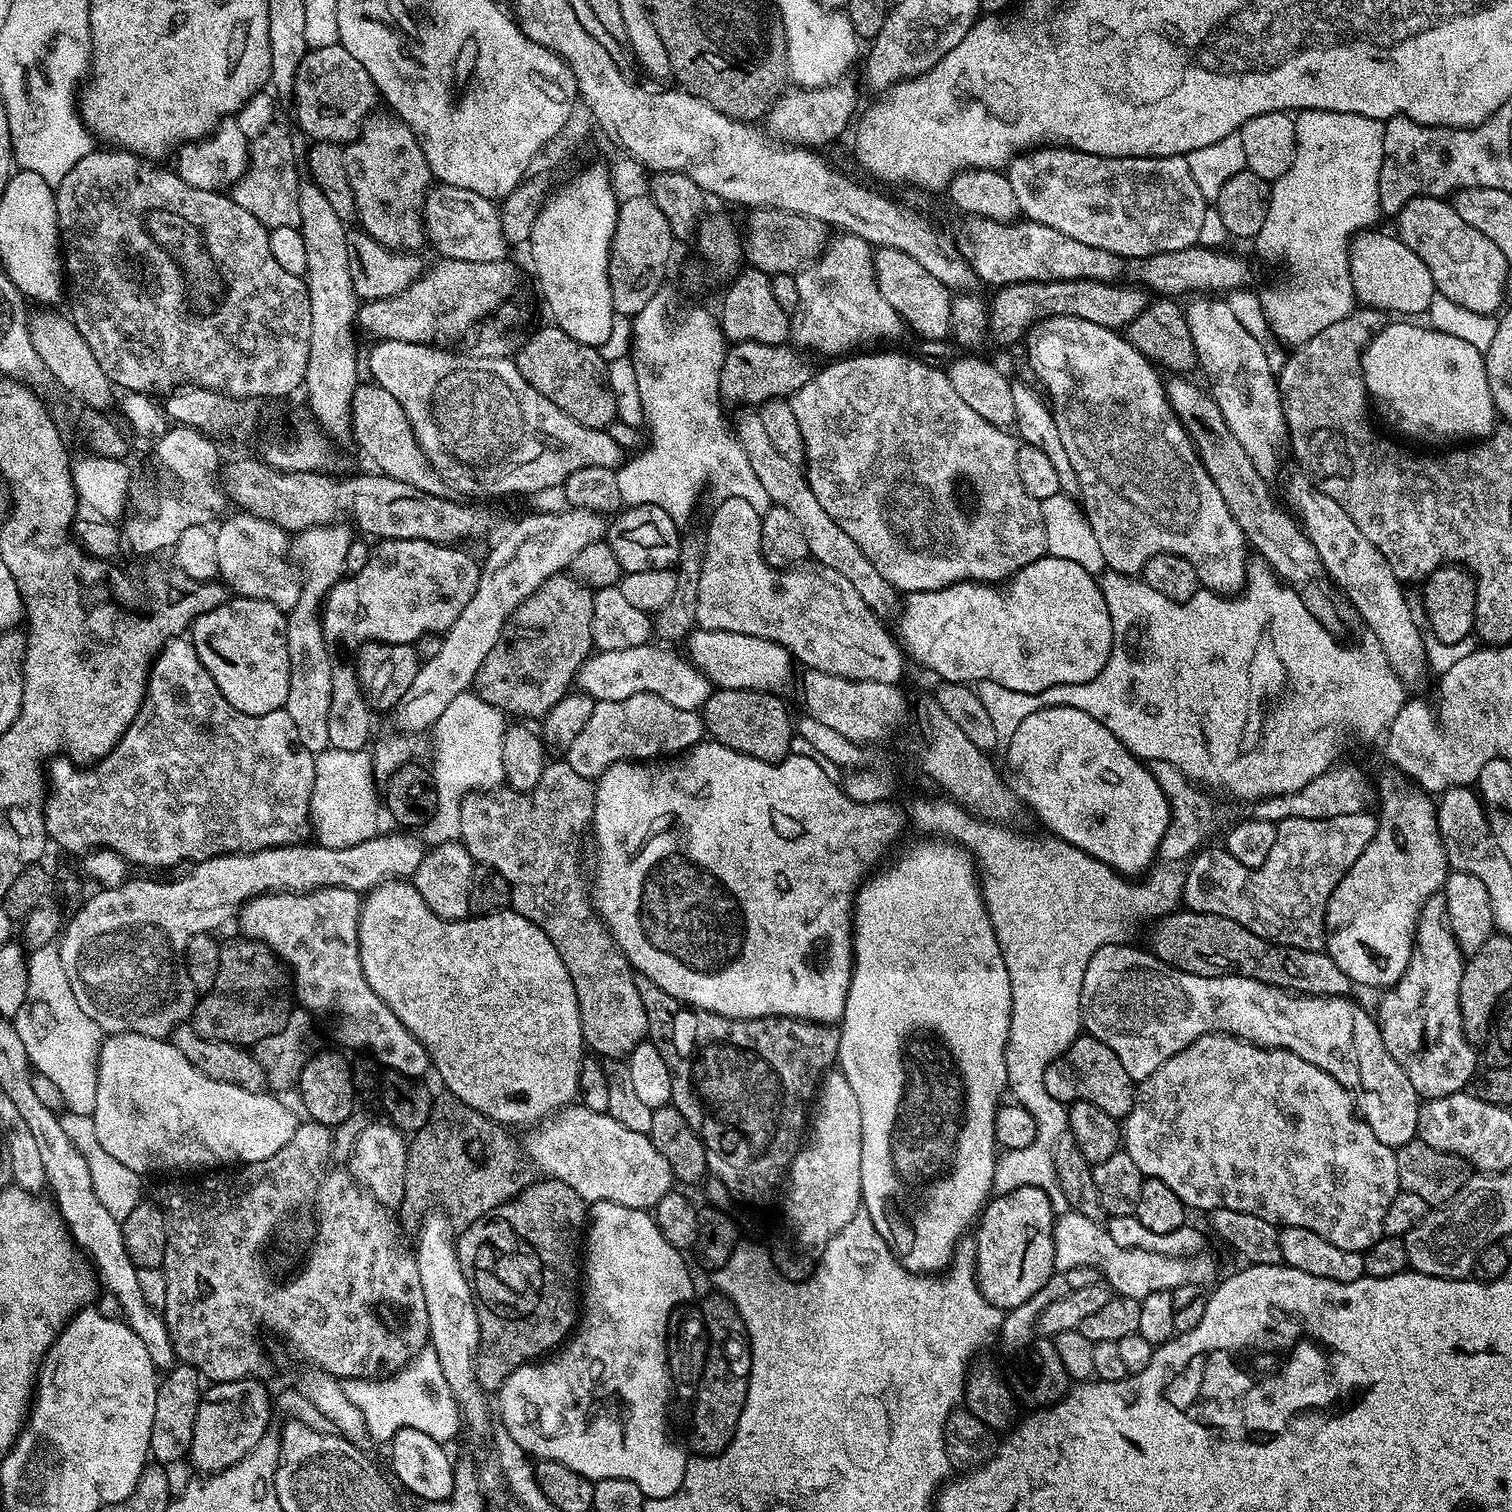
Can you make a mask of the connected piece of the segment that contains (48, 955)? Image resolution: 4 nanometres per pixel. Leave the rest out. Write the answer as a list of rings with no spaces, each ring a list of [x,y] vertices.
[[[53,942],[41,948],[31,949],[28,956],[26,996],[14,1018],[14,1027],[18,1038],[22,1038],[22,1046],[26,1046],[29,1065],[37,1073],[50,1078],[51,1084],[60,1092],[67,1111],[83,1116],[91,1115],[97,1094],[94,1061],[100,1055],[102,1033],[100,1027],[82,1011],[82,1006],[78,1006],[74,990],[70,990],[70,978],[66,978],[66,970],[62,970],[59,943]]]

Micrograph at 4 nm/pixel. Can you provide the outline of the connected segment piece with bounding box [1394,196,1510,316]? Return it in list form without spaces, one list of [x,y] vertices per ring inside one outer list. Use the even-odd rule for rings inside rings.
[[[1438,196],[1414,198],[1396,213],[1394,223],[1394,232],[1399,240],[1407,248],[1414,250],[1414,254],[1418,254],[1422,262],[1426,262],[1439,295],[1450,298],[1450,302],[1456,302],[1458,306],[1466,306],[1466,310],[1474,310],[1474,314],[1490,316],[1501,311],[1500,303],[1505,303],[1506,300],[1504,283],[1510,274],[1510,261],[1502,254],[1502,250],[1498,250],[1498,246],[1494,246],[1494,242],[1490,242],[1490,238],[1486,238],[1486,234],[1482,234],[1482,230],[1474,230],[1470,222],[1458,218],[1453,205],[1447,199]]]

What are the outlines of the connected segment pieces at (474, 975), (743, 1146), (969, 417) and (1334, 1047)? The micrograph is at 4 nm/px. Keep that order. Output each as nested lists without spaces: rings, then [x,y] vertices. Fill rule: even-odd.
[[[388,880],[379,884],[363,897],[360,905],[360,921],[358,922],[358,950],[362,962],[362,974],[366,974],[366,982],[370,982],[370,990],[378,996],[397,1015],[402,1026],[418,1040],[428,1052],[431,1067],[436,1068],[440,1080],[447,1091],[457,1096],[466,1106],[481,1112],[489,1120],[495,1120],[501,1126],[508,1124],[524,1124],[536,1126],[540,1121],[567,1108],[577,1099],[580,1090],[580,1067],[586,1055],[586,1045],[582,1038],[582,1022],[578,1014],[578,998],[574,994],[574,982],[570,982],[570,974],[558,958],[558,950],[554,950],[554,942],[534,926],[522,914],[514,910],[495,912],[489,916],[472,916],[466,920],[443,920],[422,902],[422,894],[418,894],[415,883],[403,880]]]
[[[636,973],[634,986],[637,987],[639,997],[642,998],[643,1009],[646,1010],[649,1039],[660,1049],[662,1058],[668,1062],[670,1078],[673,1080],[671,1107],[677,1108],[682,1114],[682,1118],[686,1118],[690,1122],[690,1126],[704,1143],[709,1173],[715,1179],[722,1181],[731,1190],[737,1201],[749,1200],[750,1203],[756,1204],[759,1200],[766,1199],[779,1184],[781,1187],[782,1181],[789,1175],[792,1159],[802,1147],[806,1129],[810,1124],[810,1105],[815,1101],[820,1081],[828,1075],[840,1055],[839,1027],[814,1024],[806,1020],[792,1020],[789,1016],[767,1016],[761,1020],[730,1020],[727,1016],[714,1015],[713,1012],[678,1008],[678,1001],[673,996],[666,994],[660,987],[655,986],[650,978],[646,978],[640,973]]]
[[[868,356],[861,364],[856,364],[837,376],[828,376],[824,381],[813,379],[801,392],[791,397],[790,403],[794,418],[798,418],[798,430],[802,430],[808,484],[814,490],[818,502],[822,502],[822,510],[826,510],[826,514],[830,514],[830,518],[834,518],[834,522],[838,522],[838,526],[842,526],[842,530],[850,538],[854,538],[862,554],[870,558],[870,562],[878,568],[878,574],[882,574],[886,582],[893,584],[897,592],[937,592],[940,588],[949,588],[961,582],[996,586],[1001,583],[999,580],[1007,581],[1047,553],[1044,509],[1041,501],[1033,498],[1026,490],[1024,479],[1020,476],[1017,437],[986,422],[986,418],[980,417],[975,410],[970,410],[970,406],[966,406],[966,402],[962,402],[962,398],[954,394],[954,386],[950,386],[943,371],[938,372],[918,360],[911,360],[908,356]],[[959,480],[969,480],[980,495],[980,505],[976,508],[976,517],[973,520],[960,509],[960,504],[956,501],[956,483]]]
[[[1121,942],[1102,946],[1094,958],[1090,958],[1084,975],[1082,1028],[1087,1035],[1095,1036],[1098,1042],[1110,1046],[1110,1050],[1118,1054],[1118,1062],[1126,1066],[1126,1074],[1130,1074],[1134,1082],[1145,1080],[1162,1066],[1162,1062],[1174,1058],[1174,1054],[1186,1050],[1186,1046],[1203,1036],[1237,1036],[1262,1048],[1281,1048],[1298,1054],[1298,1058],[1306,1058],[1310,1066],[1318,1066],[1318,1070],[1330,1074],[1330,1078],[1350,1092],[1357,1112],[1386,1146],[1395,1150],[1418,1136],[1416,1127],[1422,1097],[1414,1090],[1402,1066],[1398,1066],[1388,1052],[1373,1013],[1371,1016],[1348,996],[1305,996],[1241,976],[1190,974],[1168,967],[1151,951],[1144,949],[1143,952],[1140,948],[1131,948],[1128,942]]]

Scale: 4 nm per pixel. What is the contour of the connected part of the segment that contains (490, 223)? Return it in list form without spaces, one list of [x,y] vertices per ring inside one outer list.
[[[449,184],[433,187],[424,200],[424,229],[430,244],[447,259],[498,262],[509,255],[510,245],[504,237],[497,205],[474,190],[462,190]]]

